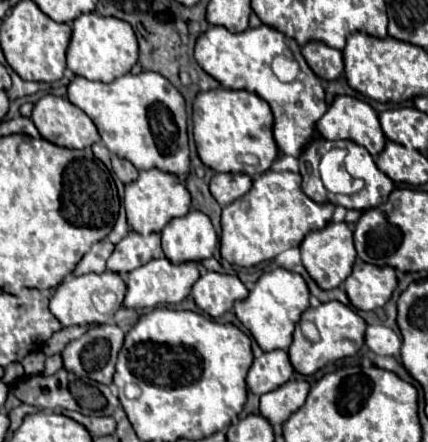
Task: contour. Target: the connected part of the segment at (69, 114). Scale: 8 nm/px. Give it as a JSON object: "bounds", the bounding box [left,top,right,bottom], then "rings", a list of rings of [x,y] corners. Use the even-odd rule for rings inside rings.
{"bounds":[32,96,100,148],"rings":[[[44,96],[34,104],[32,122],[42,138],[64,148],[88,148],[100,140],[94,122],[68,98]]]}

